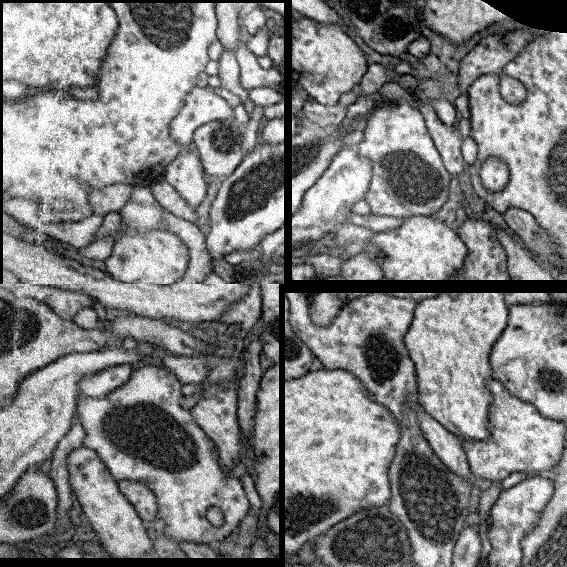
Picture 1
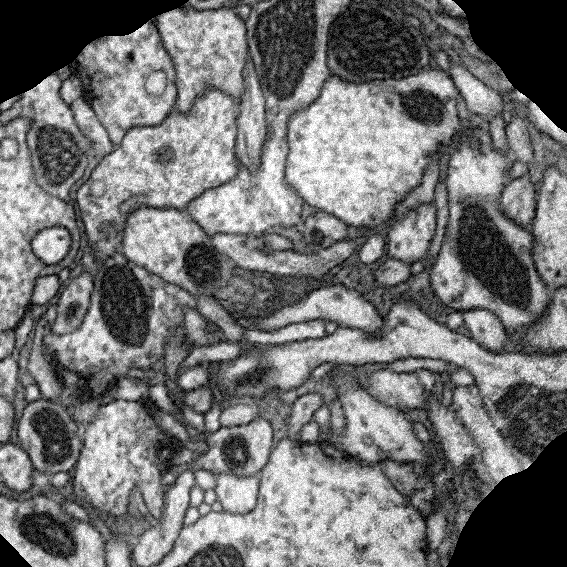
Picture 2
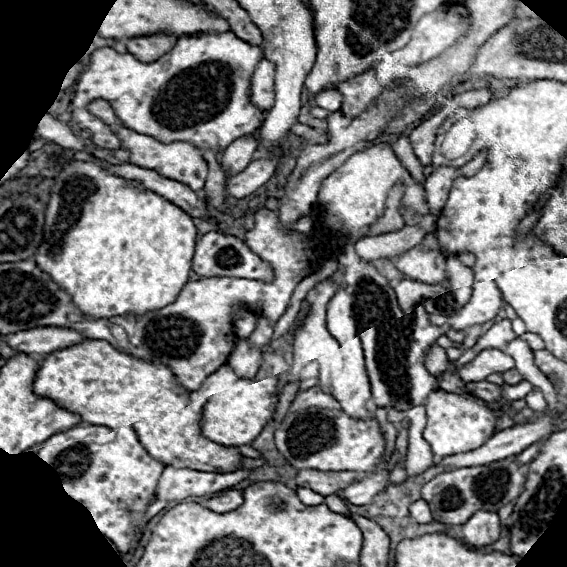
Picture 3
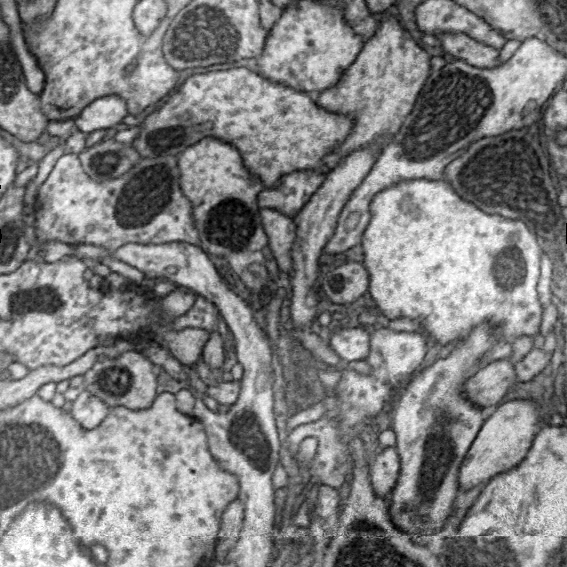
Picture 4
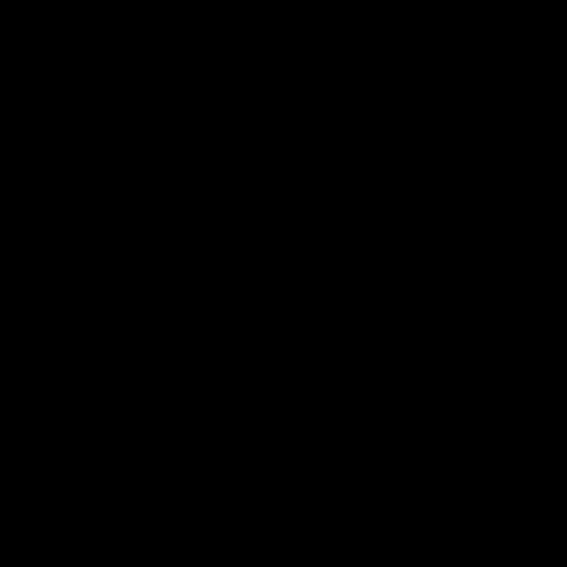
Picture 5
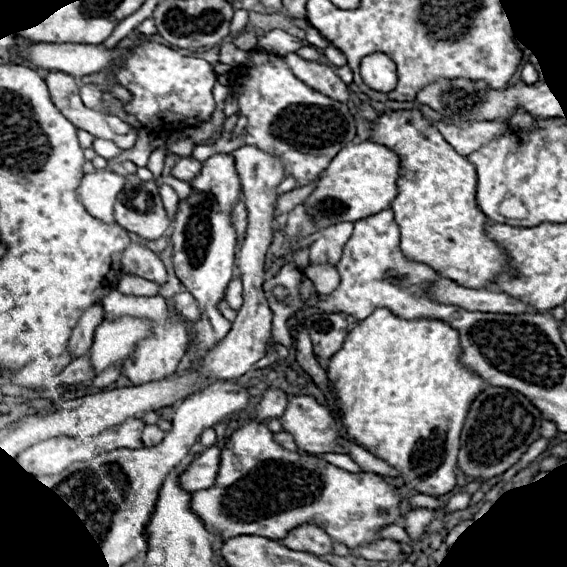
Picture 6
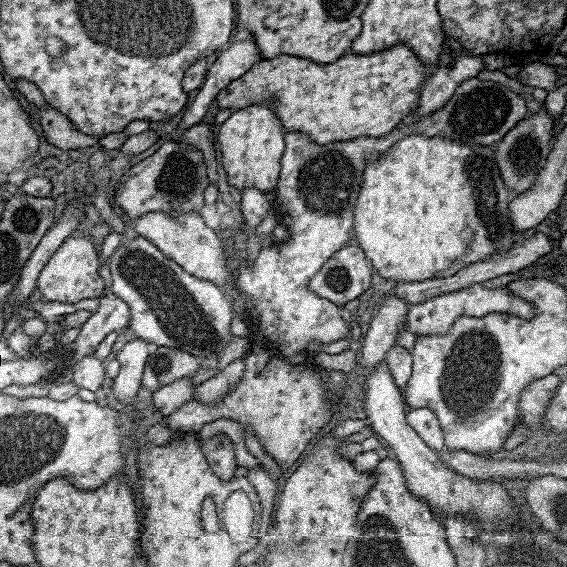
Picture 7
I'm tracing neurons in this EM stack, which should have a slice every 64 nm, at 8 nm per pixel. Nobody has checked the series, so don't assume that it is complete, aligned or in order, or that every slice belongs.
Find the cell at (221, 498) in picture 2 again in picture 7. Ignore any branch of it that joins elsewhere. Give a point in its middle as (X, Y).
(133, 359)

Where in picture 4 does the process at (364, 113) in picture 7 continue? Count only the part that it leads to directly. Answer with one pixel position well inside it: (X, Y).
(278, 131)

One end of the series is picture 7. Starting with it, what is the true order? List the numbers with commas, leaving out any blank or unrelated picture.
7, 3, 1, 6, 2, 4

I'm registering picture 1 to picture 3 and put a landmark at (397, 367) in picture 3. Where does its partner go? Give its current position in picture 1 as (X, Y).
(311, 146)

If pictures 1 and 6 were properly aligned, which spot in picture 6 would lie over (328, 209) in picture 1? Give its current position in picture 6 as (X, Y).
(269, 206)

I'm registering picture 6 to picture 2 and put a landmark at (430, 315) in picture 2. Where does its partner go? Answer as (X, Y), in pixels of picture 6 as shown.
(217, 418)

